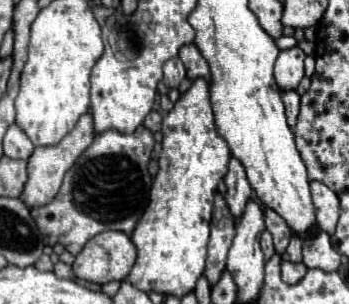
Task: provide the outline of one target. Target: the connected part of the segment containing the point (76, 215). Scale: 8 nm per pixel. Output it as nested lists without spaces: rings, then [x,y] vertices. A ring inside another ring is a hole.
[[[139,126],[131,134],[121,134],[117,130],[97,134],[93,144],[67,170],[63,186],[53,202],[31,210],[31,216],[43,234],[43,242],[49,246],[61,244],[75,256],[87,240],[105,230],[131,234],[149,204],[151,176],[147,164],[151,160],[153,144],[153,134],[145,126]]]

